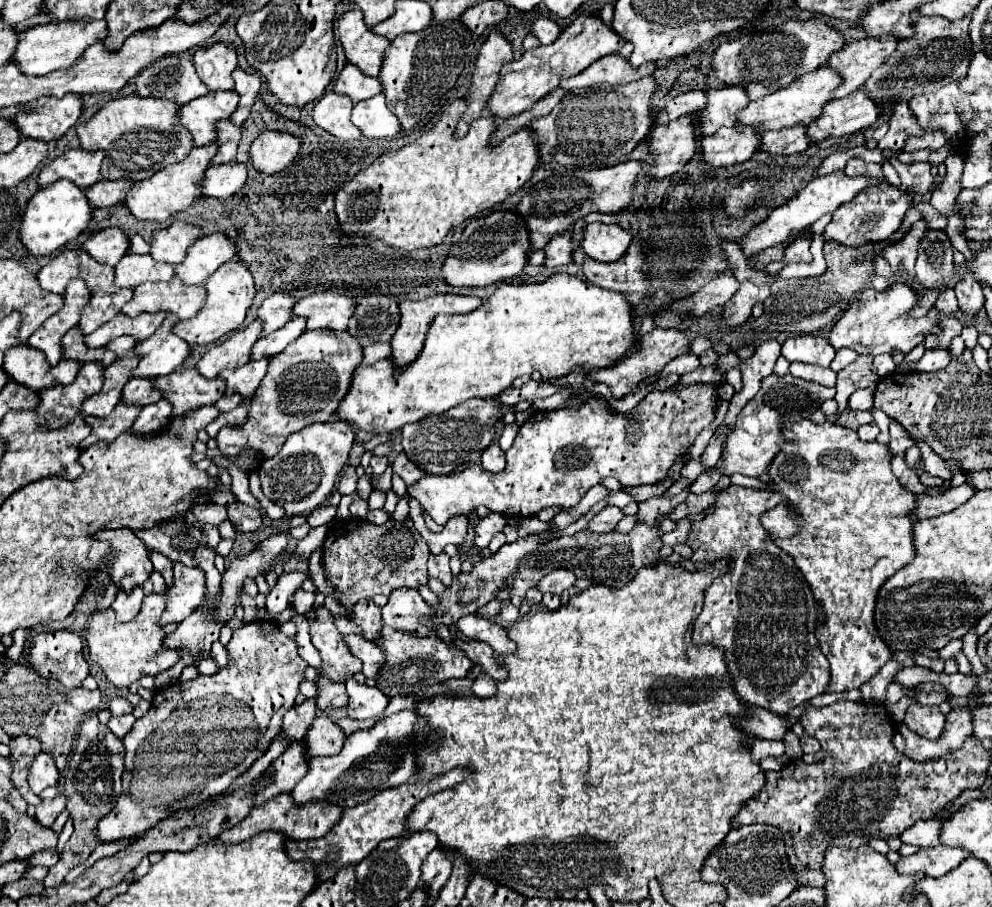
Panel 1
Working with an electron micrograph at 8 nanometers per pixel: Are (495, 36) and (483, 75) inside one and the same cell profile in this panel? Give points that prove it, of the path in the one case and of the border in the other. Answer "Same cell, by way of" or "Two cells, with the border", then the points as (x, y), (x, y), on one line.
Same cell, by way of (491, 56)

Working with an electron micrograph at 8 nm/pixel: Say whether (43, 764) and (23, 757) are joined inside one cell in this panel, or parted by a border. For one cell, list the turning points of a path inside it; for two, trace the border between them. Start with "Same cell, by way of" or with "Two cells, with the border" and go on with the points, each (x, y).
Two cells, with the border (38, 795), (34, 794), (30, 790), (27, 777), (28, 772), (30, 771), (30, 766), (32, 765), (32, 762), (34, 762), (34, 758), (41, 751)

